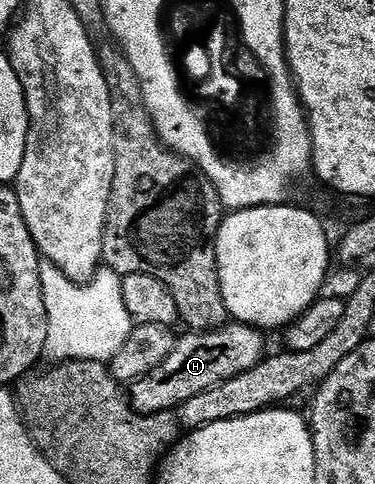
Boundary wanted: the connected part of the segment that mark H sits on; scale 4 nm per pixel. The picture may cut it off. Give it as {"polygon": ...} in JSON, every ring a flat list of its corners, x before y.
{"polygon":[[236,322,226,323,224,328,216,328,213,332,189,332,178,339,175,350,151,370,143,378,139,378,128,389,129,402,139,414,155,414,156,412,173,412,187,398,195,398,195,394,203,394,203,390,211,390,211,386,219,386,219,382,227,382,227,378,235,378,235,374,243,374,251,370,266,355,265,340,258,329,250,324]]}

